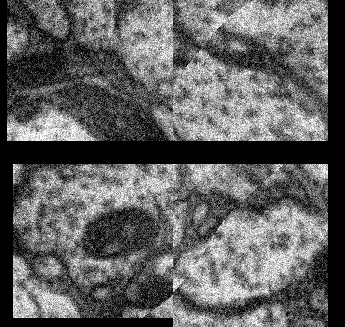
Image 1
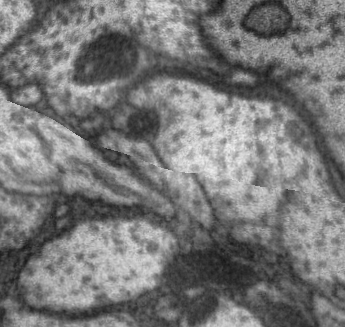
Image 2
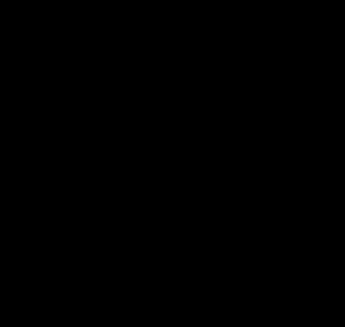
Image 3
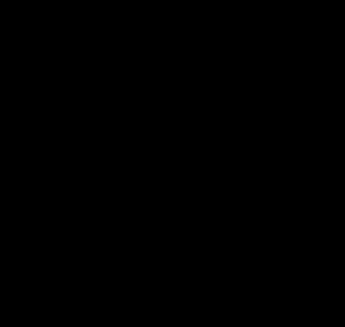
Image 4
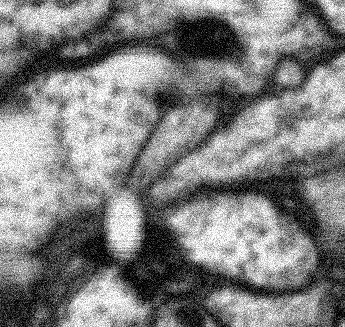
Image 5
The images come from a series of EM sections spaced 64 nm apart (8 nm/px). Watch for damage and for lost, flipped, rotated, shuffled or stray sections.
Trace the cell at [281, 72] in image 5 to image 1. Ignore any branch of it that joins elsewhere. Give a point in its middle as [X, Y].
[47, 268]

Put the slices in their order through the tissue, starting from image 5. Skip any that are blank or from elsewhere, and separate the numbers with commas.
5, 2, 1

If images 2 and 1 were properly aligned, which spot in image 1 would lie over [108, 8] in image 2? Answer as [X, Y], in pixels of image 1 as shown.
[132, 183]

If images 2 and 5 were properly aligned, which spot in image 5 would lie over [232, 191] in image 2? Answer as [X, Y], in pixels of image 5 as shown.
[104, 162]

